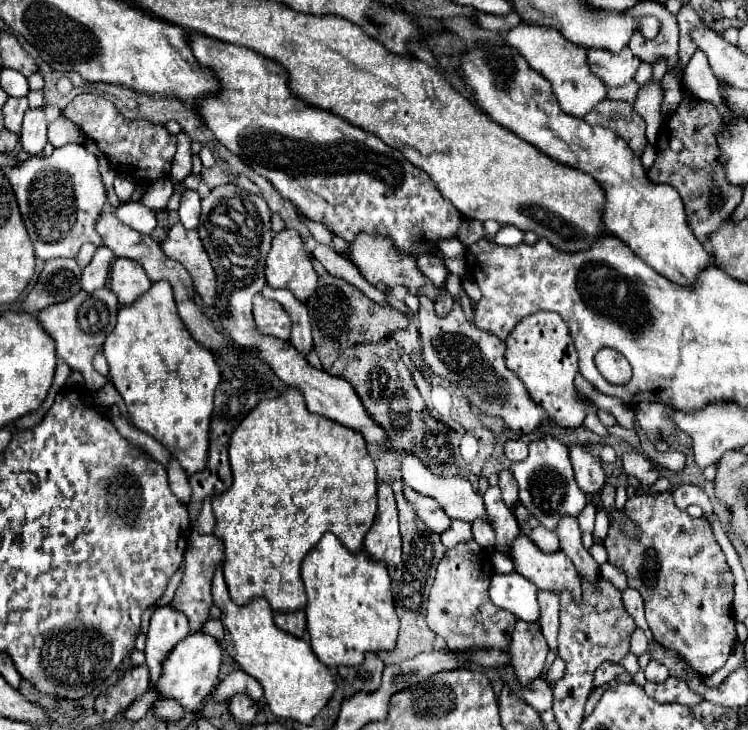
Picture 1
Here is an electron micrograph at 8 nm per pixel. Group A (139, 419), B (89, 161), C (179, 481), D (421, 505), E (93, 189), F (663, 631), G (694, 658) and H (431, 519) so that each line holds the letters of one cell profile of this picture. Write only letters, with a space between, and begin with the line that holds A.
A
B E
C
D H
F G

